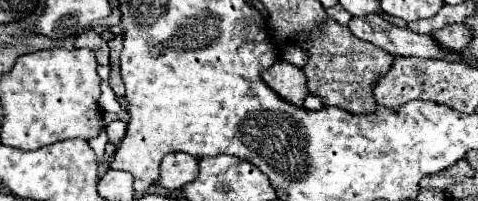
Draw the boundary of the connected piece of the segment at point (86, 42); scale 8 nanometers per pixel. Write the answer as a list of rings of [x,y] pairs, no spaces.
[[[83,30],[73,40],[75,48],[91,48],[97,54],[97,64],[109,64],[107,42],[95,30]]]

